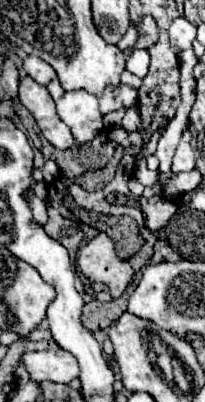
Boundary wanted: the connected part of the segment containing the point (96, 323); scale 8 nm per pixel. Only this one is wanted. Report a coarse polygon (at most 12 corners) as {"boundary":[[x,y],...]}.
{"boundary":[[130,291],[110,303],[86,303],[82,325],[104,331],[126,311]]}

